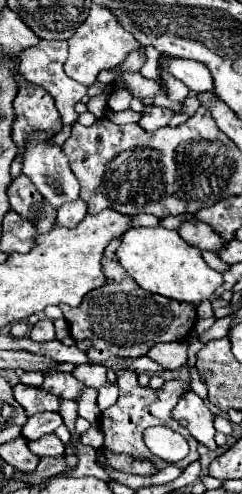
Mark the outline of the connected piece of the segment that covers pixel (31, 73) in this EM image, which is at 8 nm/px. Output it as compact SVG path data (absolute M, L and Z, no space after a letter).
M39 41L37 45L33 45L29 49L23 49L21 61L19 61L19 73L23 75L23 79L45 87L45 91L49 91L49 95L55 99L55 107L61 115L63 125L73 125L79 117L75 113L73 105L79 103L79 99L83 95L87 95L87 87L65 75L65 71L63 71L65 57L67 57L67 41Z

